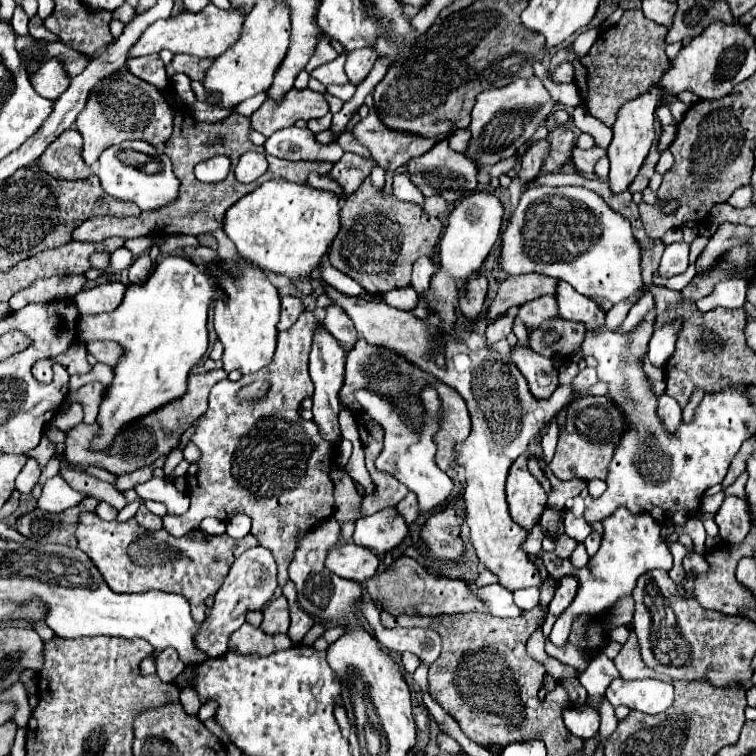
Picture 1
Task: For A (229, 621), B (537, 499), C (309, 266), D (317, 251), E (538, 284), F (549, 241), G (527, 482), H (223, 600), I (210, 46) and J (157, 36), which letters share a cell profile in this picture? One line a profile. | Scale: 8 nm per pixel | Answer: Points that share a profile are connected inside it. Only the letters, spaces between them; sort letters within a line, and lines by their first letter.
A H
B G
C D
E
F
I J

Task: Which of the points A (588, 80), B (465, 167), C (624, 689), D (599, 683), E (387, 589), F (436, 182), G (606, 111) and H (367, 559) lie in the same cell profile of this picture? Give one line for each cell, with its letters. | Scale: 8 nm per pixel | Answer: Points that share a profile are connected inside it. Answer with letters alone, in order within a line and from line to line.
A G
B F
C
D
E
H

